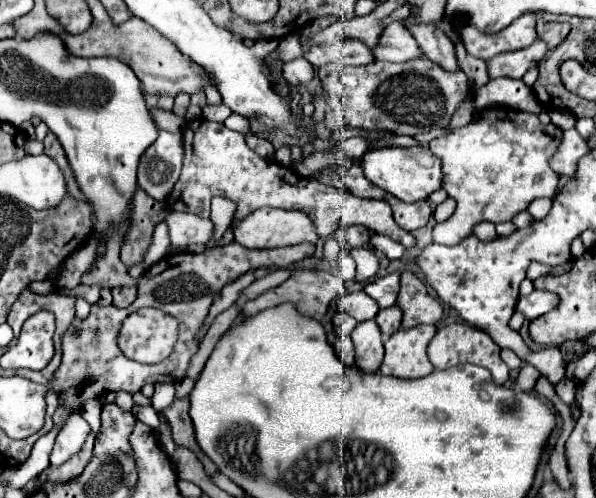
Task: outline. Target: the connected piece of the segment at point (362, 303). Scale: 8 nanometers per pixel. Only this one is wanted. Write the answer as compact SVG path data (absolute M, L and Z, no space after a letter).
M364 291L348 293L346 297L342 297L338 309L340 309L342 313L348 313L350 317L354 317L358 323L360 323L360 321L374 319L376 313L380 311L378 303L376 303L372 297L368 297Z

